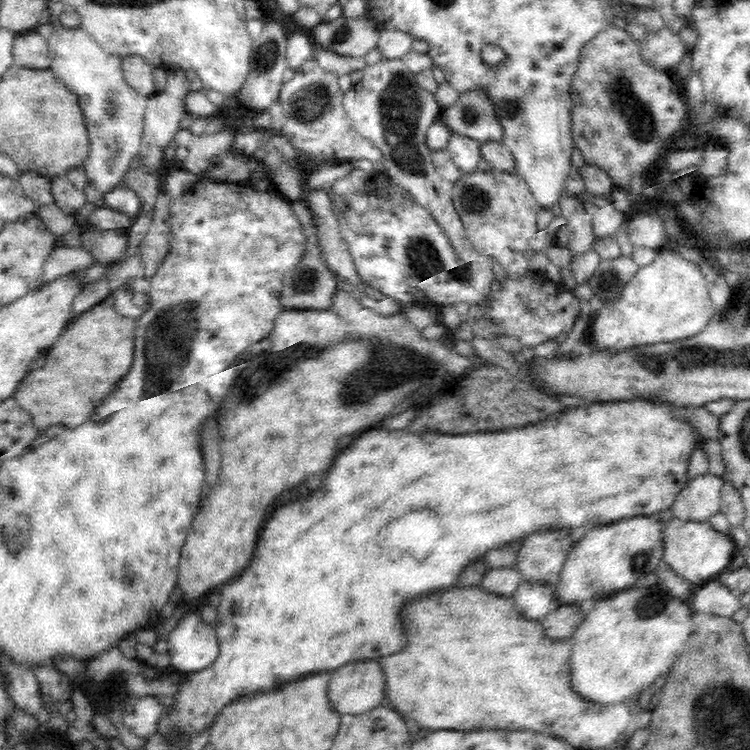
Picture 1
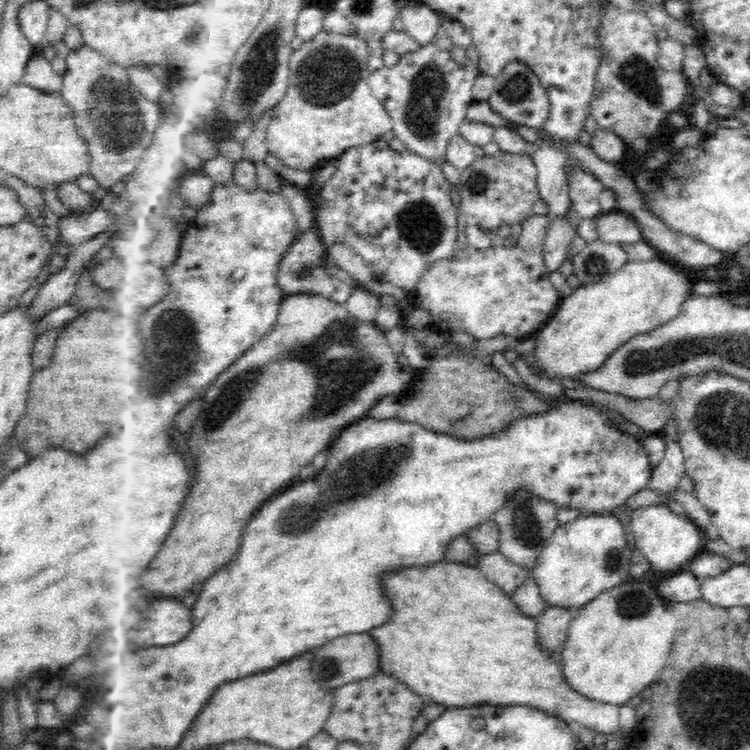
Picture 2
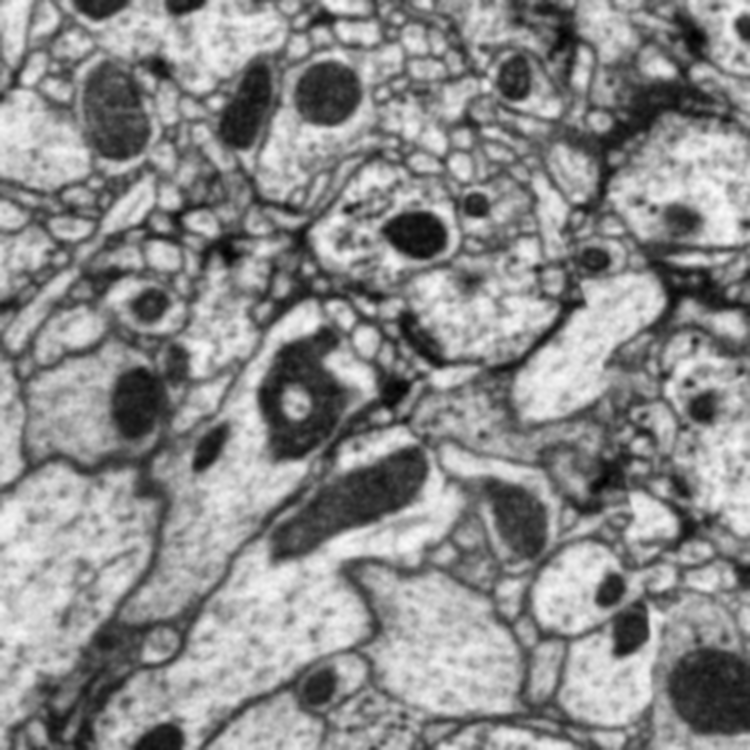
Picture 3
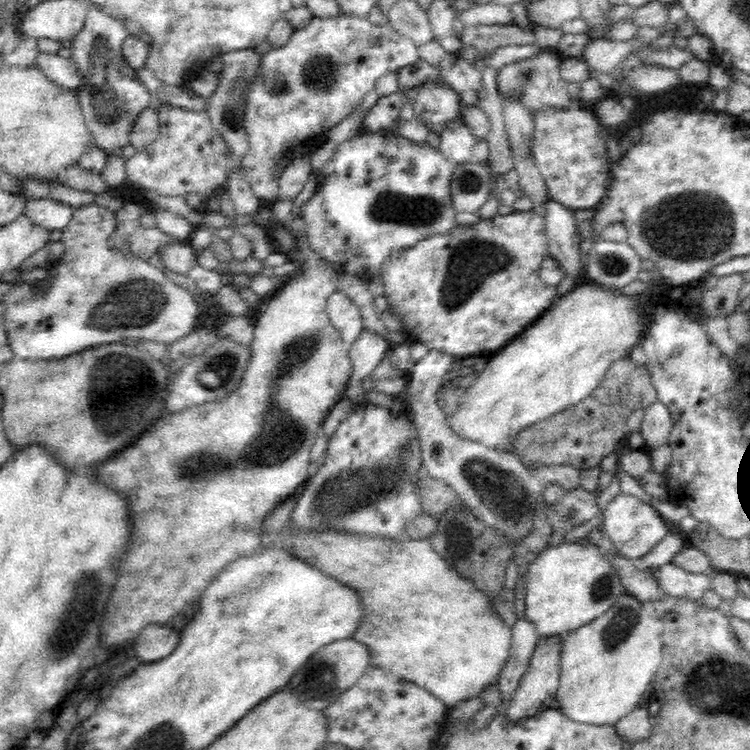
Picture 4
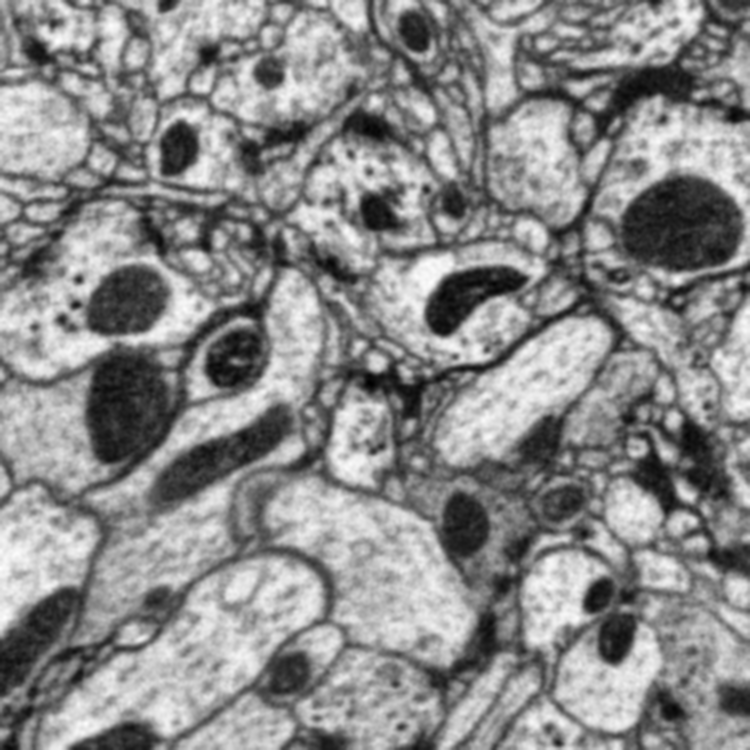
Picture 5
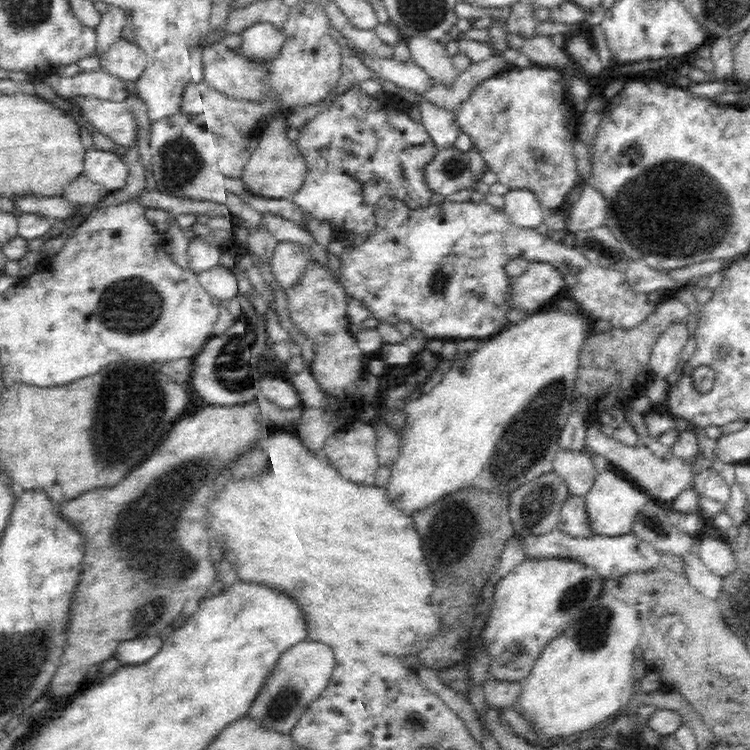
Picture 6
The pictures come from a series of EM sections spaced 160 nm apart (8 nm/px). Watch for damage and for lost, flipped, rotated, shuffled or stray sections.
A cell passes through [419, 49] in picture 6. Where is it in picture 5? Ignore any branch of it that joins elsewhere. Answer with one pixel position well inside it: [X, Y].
[455, 118]

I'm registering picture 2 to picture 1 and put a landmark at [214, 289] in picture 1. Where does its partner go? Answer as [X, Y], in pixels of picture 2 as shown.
[222, 280]

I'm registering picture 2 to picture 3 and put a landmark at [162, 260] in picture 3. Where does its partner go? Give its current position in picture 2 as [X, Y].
[157, 238]

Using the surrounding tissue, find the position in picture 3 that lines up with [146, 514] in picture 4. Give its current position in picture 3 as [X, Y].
[150, 526]

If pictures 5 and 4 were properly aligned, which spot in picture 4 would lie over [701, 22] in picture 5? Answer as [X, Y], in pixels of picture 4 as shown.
[712, 31]

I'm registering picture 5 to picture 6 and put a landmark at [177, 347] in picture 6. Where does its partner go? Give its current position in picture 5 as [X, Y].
[173, 339]

